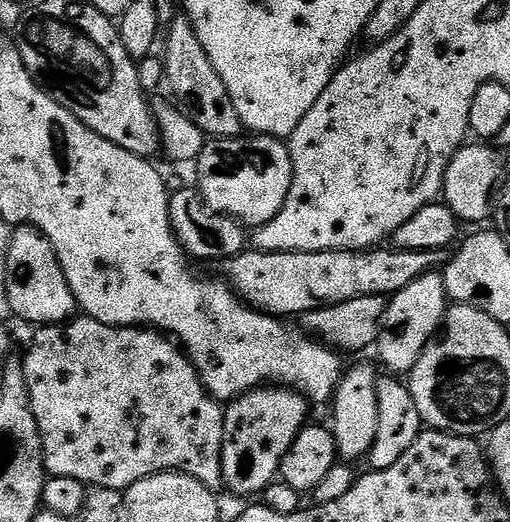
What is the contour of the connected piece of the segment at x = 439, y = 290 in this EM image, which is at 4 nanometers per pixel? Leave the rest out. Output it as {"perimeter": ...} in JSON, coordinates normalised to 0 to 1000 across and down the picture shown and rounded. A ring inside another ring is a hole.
{"perimeter":[[[857,519],[831,523],[827,531],[814,534],[814,542],[790,550],[790,557],[761,571],[735,674],[747,682],[747,692],[765,716],[808,715],[822,680],[829,680],[841,655],[857,644],[873,613],[873,594],[882,582],[880,559],[873,554],[873,533]]]}

